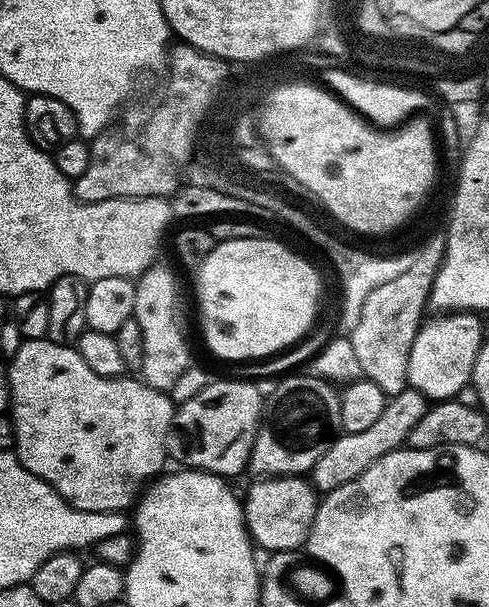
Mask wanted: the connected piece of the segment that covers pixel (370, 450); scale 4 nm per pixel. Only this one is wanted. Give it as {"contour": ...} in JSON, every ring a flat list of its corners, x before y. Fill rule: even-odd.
{"contour":[[392,406,385,408,382,418,378,418,378,422,374,422,374,426,370,430,341,435,339,440,332,443,330,450,326,450,326,454,322,454,322,458,318,458,318,462,310,473,310,483,317,493,327,494,338,490,338,486,358,478,358,474,362,474,362,470,369,468,384,453,391,452,394,446,405,443,406,433,414,426,414,422,418,422,420,412,414,410,404,420,403,414,395,412,394,408]]}

